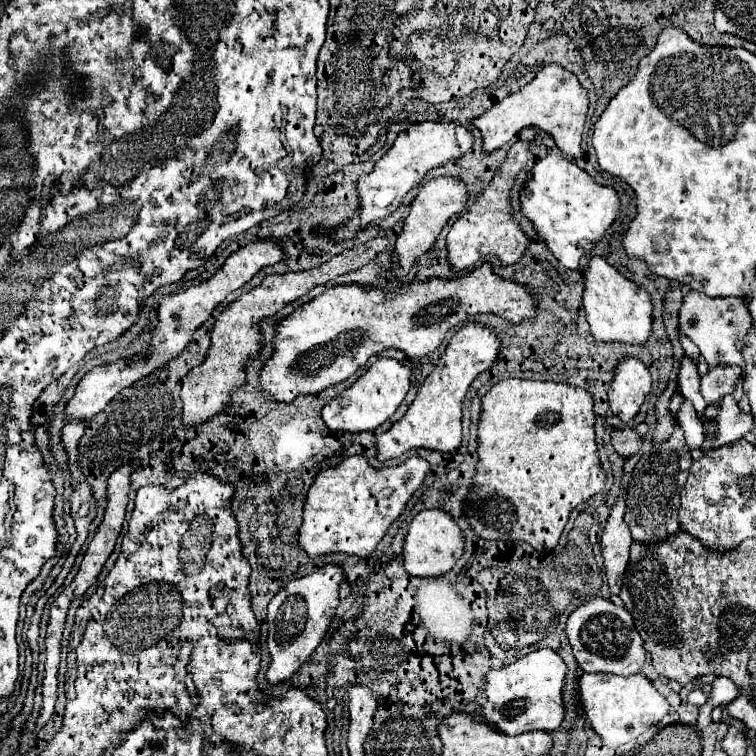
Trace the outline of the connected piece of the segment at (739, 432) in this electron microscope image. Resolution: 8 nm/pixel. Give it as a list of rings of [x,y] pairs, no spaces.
[[[733,397],[723,399],[719,413],[715,415],[715,423],[717,423],[715,437],[707,435],[707,431],[705,431],[705,441],[701,445],[703,451],[739,441],[747,433],[747,429],[751,429],[751,425],[755,425],[751,421],[751,415],[745,415],[745,413],[739,411],[739,405]]]

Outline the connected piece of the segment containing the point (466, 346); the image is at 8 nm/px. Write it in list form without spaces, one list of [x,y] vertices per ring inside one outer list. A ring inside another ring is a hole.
[[[471,323],[463,329],[459,329],[449,345],[445,347],[445,353],[439,357],[435,369],[429,373],[429,377],[421,383],[417,397],[409,405],[407,413],[393,423],[389,431],[385,431],[381,437],[377,437],[377,459],[385,463],[387,459],[395,459],[403,455],[409,449],[431,449],[439,453],[451,453],[461,445],[461,403],[463,397],[473,383],[473,379],[489,369],[497,357],[499,357],[499,339],[489,327],[483,327],[479,323]]]

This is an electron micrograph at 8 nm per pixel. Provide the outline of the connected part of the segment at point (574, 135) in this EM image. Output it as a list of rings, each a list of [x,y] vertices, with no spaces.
[[[551,63],[545,65],[529,85],[521,87],[517,93],[511,93],[509,97],[493,105],[489,111],[473,119],[473,125],[479,129],[483,137],[483,153],[491,153],[503,147],[511,137],[515,137],[525,127],[537,127],[549,133],[565,155],[577,159],[583,155],[581,135],[583,135],[587,105],[589,105],[587,91],[581,87],[577,77],[571,71]]]

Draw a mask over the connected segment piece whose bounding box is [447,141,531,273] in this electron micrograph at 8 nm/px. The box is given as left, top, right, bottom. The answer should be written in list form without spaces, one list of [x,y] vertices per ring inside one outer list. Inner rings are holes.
[[[523,141],[515,143],[509,149],[507,159],[501,163],[497,173],[493,175],[489,187],[479,195],[479,199],[449,229],[449,233],[447,233],[447,259],[449,259],[449,265],[455,273],[463,271],[467,267],[473,267],[475,263],[483,261],[489,255],[497,257],[501,261],[501,267],[513,265],[519,261],[519,257],[527,249],[529,239],[525,237],[525,233],[521,231],[517,221],[511,217],[509,189],[511,189],[517,173],[525,167],[529,157],[531,157],[529,145]]]

